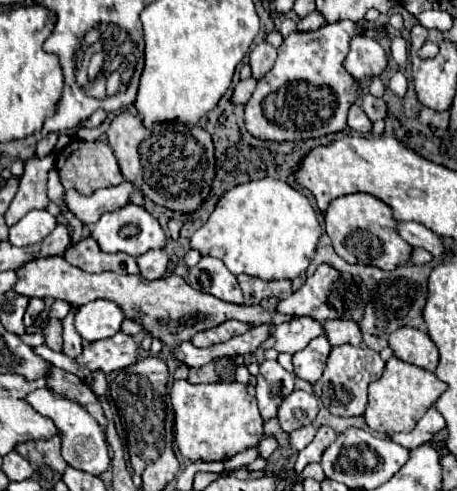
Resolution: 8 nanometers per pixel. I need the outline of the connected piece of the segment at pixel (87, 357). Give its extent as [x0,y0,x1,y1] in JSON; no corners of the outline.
[77,333,139,375]

